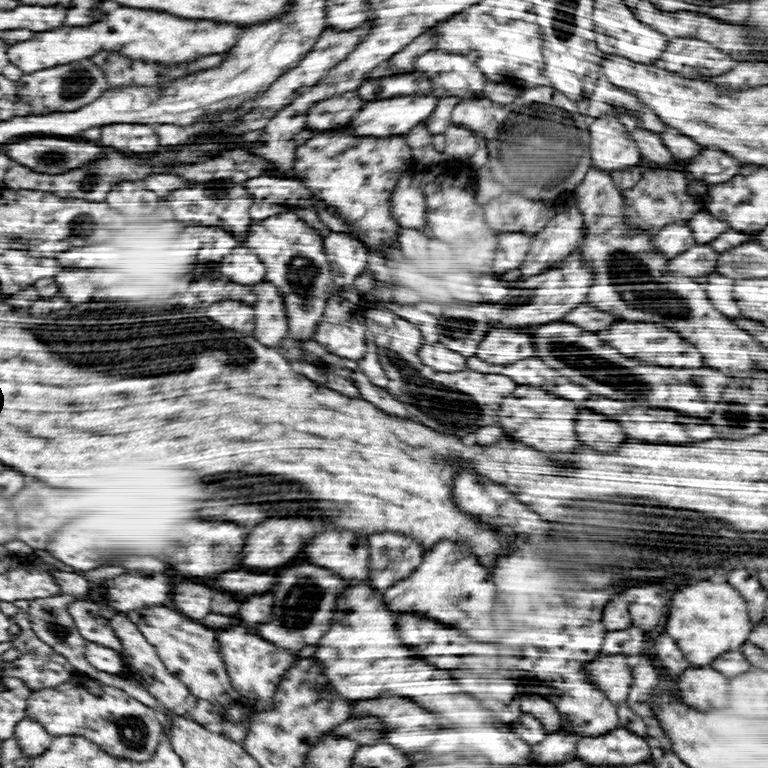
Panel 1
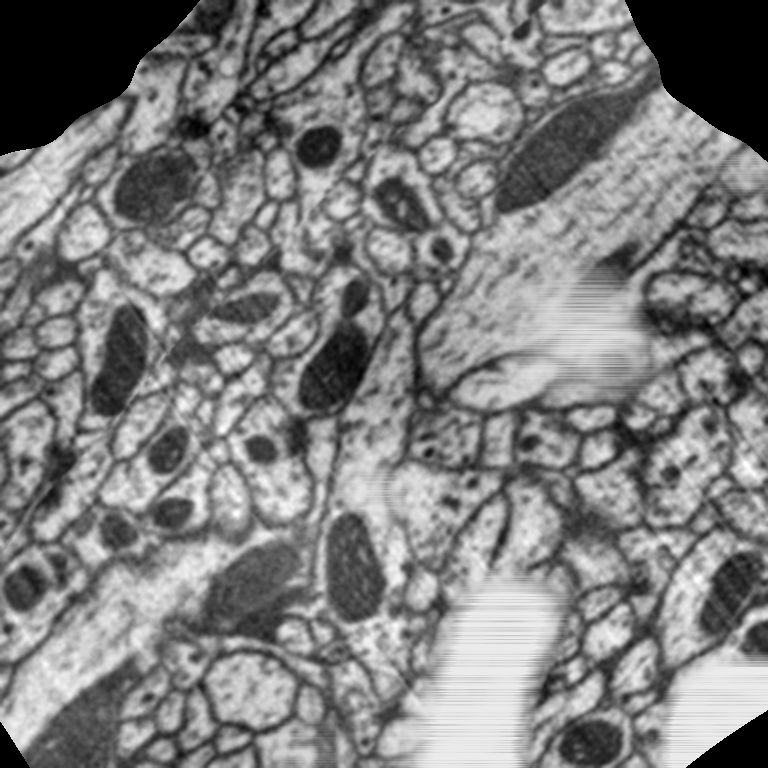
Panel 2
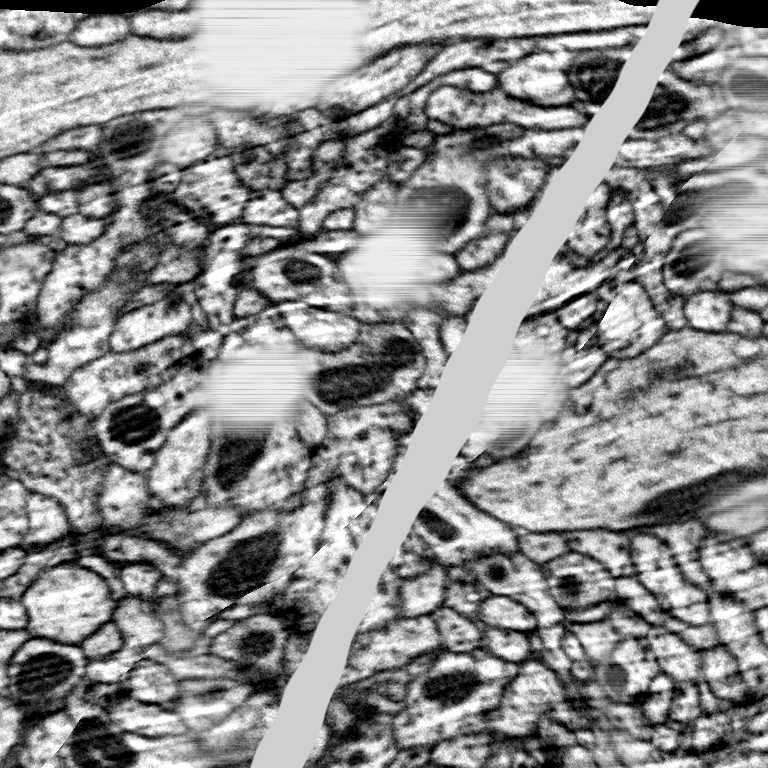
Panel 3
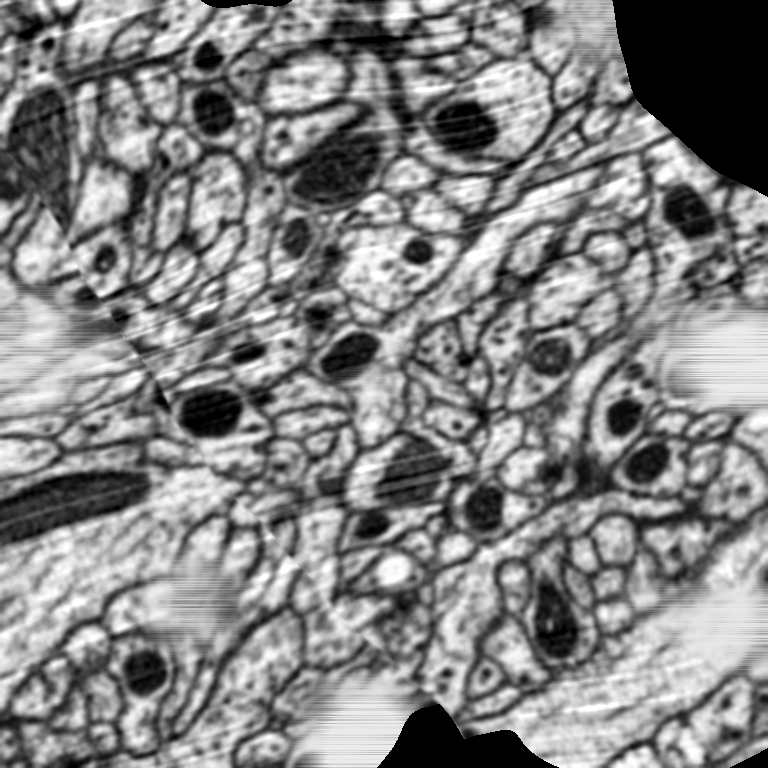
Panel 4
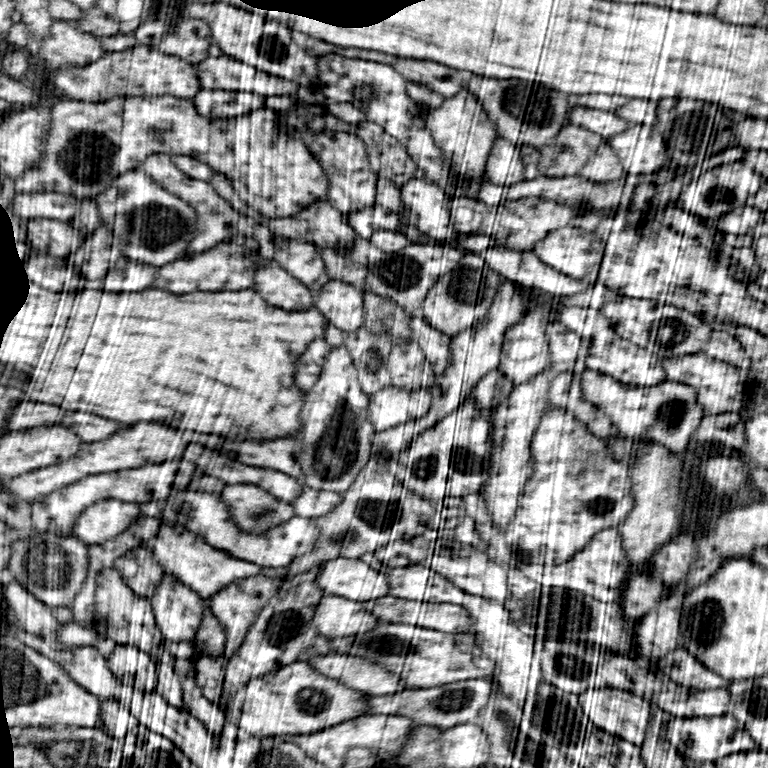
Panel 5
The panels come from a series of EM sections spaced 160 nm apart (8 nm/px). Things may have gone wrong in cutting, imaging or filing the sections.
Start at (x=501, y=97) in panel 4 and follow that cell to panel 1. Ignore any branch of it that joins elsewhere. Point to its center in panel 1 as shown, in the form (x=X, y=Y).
(x=703, y=640)

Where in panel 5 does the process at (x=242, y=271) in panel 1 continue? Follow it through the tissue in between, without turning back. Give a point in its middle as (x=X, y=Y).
(x=304, y=263)

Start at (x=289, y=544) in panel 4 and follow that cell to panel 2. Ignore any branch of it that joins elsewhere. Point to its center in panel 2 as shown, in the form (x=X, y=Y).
(x=391, y=253)

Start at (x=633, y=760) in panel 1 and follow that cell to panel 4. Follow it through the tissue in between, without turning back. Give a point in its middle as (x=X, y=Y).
(x=298, y=83)

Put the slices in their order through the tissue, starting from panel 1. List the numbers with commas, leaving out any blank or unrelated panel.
1, 2, 3, 5, 4

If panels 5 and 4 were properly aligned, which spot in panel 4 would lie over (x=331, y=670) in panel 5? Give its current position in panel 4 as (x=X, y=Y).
(x=132, y=260)

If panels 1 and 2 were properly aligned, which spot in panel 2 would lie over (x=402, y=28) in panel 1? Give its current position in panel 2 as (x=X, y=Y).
(x=234, y=18)

